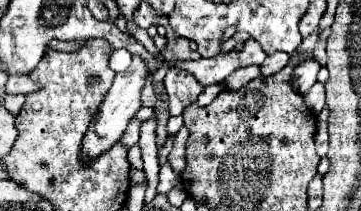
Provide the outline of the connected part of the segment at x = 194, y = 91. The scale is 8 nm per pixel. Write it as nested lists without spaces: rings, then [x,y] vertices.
[[[170,68],[166,72],[166,78],[164,78],[164,86],[168,90],[168,96],[170,96],[170,116],[180,116],[182,110],[196,102],[198,96],[202,94],[204,86],[188,72],[184,70],[178,70],[178,68]]]

